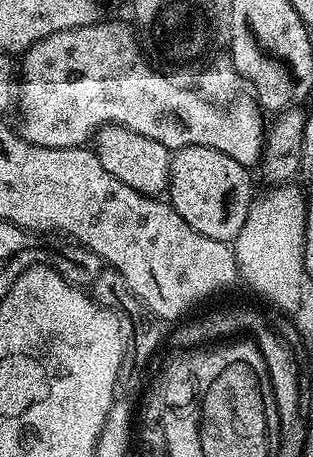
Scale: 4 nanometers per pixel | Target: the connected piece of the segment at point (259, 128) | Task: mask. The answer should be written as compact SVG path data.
M101 20L95 25L87 25L81 29L67 29L66 31L58 31L54 35L44 37L41 41L36 41L23 54L22 60L18 65L18 109L20 105L20 113L24 118L18 124L18 132L22 139L26 139L30 143L34 143L38 147L50 147L51 149L78 149L87 146L89 142L95 138L98 130L105 125L120 125L124 129L134 131L138 135L144 135L146 139L154 139L158 143L162 143L169 149L175 151L178 149L185 149L191 145L198 147L210 147L222 151L226 155L230 155L230 159L234 159L245 167L254 167L261 164L261 154L264 152L265 138L266 138L266 120L265 114L262 112L255 100L236 99L227 106L227 108L212 104L205 96L187 92L184 90L183 84L177 84L167 72L155 69L146 58L140 54L140 45L136 42L137 34L134 32L133 26L128 25L124 21L104 21Z

